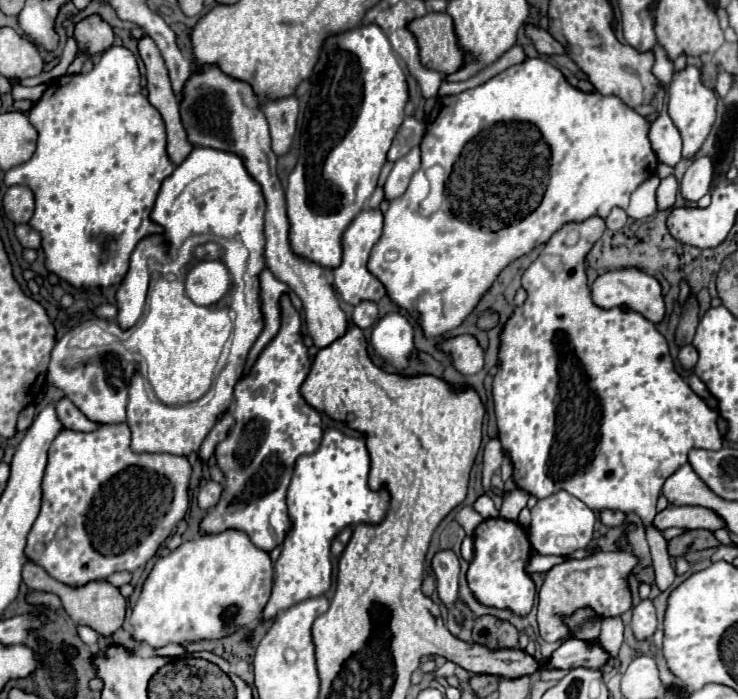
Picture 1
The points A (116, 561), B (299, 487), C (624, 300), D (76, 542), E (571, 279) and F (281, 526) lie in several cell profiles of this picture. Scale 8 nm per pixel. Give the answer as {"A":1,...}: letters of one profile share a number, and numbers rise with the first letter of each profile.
{"A":1,"B":2,"C":3,"D":1,"E":4,"F":5}

